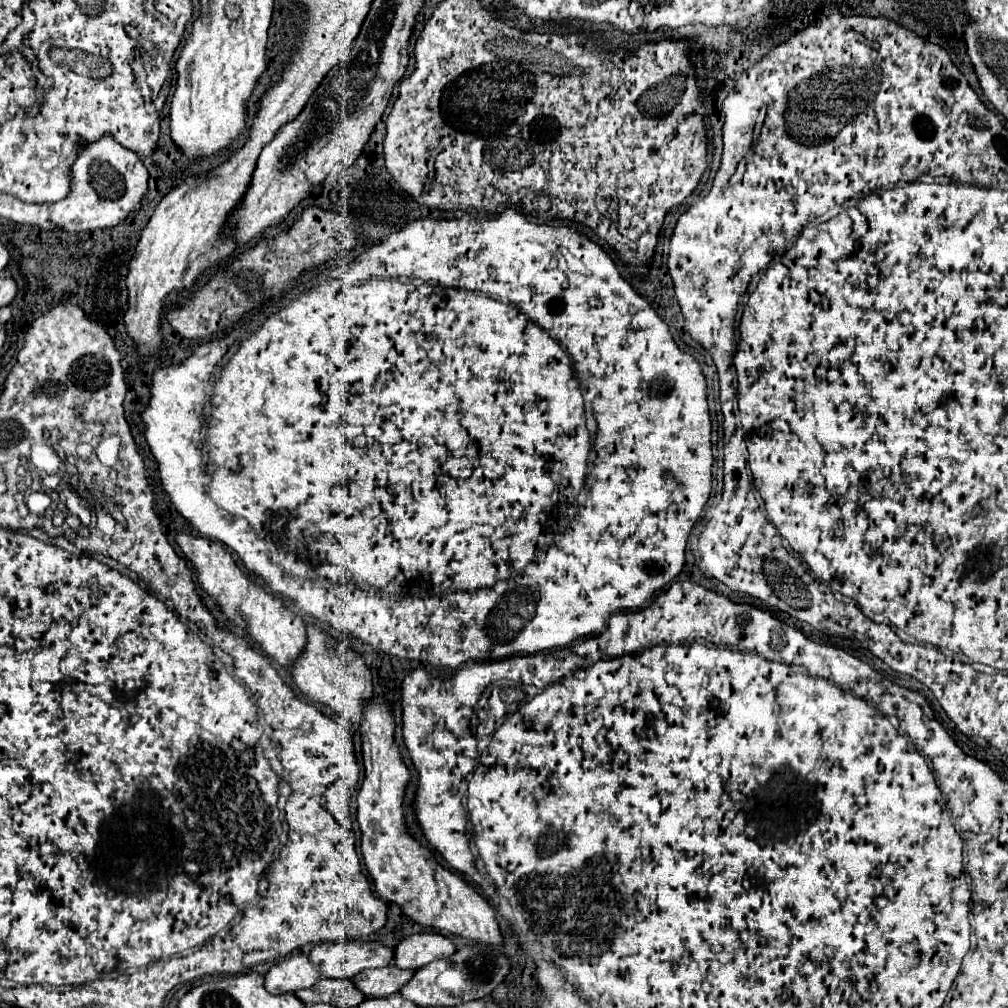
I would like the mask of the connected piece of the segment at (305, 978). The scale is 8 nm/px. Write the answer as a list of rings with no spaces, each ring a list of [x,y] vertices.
[[[294,954],[270,968],[266,974],[266,990],[270,994],[296,992],[300,988],[310,988],[320,978],[318,968],[308,960],[306,954]]]

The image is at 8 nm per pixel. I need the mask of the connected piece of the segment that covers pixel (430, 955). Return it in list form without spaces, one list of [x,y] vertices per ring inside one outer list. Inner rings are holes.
[[[422,932],[404,938],[394,950],[394,964],[398,968],[418,970],[428,962],[450,956],[456,950],[450,938],[436,932]]]

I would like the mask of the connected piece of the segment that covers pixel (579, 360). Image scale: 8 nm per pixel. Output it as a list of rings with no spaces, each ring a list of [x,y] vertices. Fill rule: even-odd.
[[[506,208],[506,210],[504,210],[504,212],[502,212],[502,214],[500,214],[500,218],[488,218],[488,220],[484,220],[484,222],[480,222],[480,220],[476,220],[476,218],[472,218],[472,216],[468,216],[468,214],[464,214],[464,216],[460,216],[460,218],[452,218],[452,220],[434,220],[434,218],[426,218],[426,220],[414,220],[414,222],[410,222],[410,224],[408,224],[408,226],[406,226],[406,228],[402,228],[402,230],[400,230],[400,232],[396,232],[396,234],[390,234],[390,236],[386,236],[386,238],[384,238],[384,240],[382,240],[382,242],[380,242],[380,244],[378,244],[378,246],[372,246],[372,248],[370,248],[370,250],[366,250],[366,252],[364,252],[364,254],[362,254],[362,256],[360,256],[360,258],[358,258],[358,260],[356,260],[356,262],[354,262],[354,264],[349,264],[349,265],[347,265],[347,266],[337,266],[337,267],[335,267],[335,268],[334,268],[334,269],[329,269],[329,268],[328,268],[328,269],[327,269],[327,267],[325,267],[325,266],[323,266],[323,267],[322,267],[322,268],[321,268],[321,272],[322,272],[322,277],[321,277],[321,279],[320,279],[320,281],[319,281],[319,284],[318,284],[318,288],[316,288],[316,290],[310,290],[310,292],[304,292],[304,294],[300,294],[300,295],[299,295],[299,297],[298,297],[298,300],[294,300],[294,302],[290,302],[290,304],[288,304],[288,306],[286,306],[286,308],[282,308],[282,310],[280,310],[280,312],[278,312],[278,314],[274,314],[274,316],[270,316],[270,318],[266,318],[266,319],[264,319],[264,320],[262,320],[262,322],[260,322],[260,323],[257,323],[257,324],[256,324],[256,323],[255,323],[255,322],[249,322],[249,315],[248,315],[248,316],[247,316],[247,315],[246,315],[246,316],[245,316],[245,317],[246,317],[246,318],[244,318],[244,320],[243,320],[243,321],[242,321],[242,322],[241,322],[241,323],[240,323],[240,324],[239,324],[239,325],[236,325],[236,328],[234,328],[234,330],[232,330],[232,332],[230,332],[230,334],[228,334],[228,336],[226,336],[226,338],[220,338],[220,340],[212,340],[212,342],[208,342],[208,344],[202,344],[202,346],[200,346],[200,348],[198,348],[198,350],[196,350],[196,352],[194,352],[194,354],[192,354],[192,356],[190,356],[190,358],[186,358],[186,360],[184,360],[184,362],[180,362],[180,364],[178,364],[178,366],[166,366],[166,368],[160,368],[160,370],[156,370],[156,374],[154,374],[154,376],[152,376],[152,390],[150,390],[150,392],[152,392],[152,398],[150,398],[150,404],[148,404],[148,408],[146,408],[146,410],[144,410],[144,412],[142,412],[142,420],[144,420],[144,424],[146,424],[146,440],[148,440],[148,444],[150,444],[150,450],[152,450],[152,454],[154,454],[154,456],[156,456],[156,460],[158,460],[158,470],[160,470],[160,478],[162,478],[162,484],[164,484],[164,490],[166,490],[166,492],[168,492],[168,496],[170,496],[170,500],[172,500],[172,506],[174,506],[174,508],[176,508],[176,510],[178,510],[178,512],[180,512],[180,514],[182,514],[182,516],[184,516],[184,518],[186,518],[186,520],[188,520],[188,522],[190,522],[190,524],[192,524],[192,526],[194,526],[194,528],[196,528],[196,530],[198,530],[198,532],[200,532],[200,534],[202,534],[202,536],[206,536],[206,538],[212,538],[212,540],[220,540],[220,542],[222,542],[222,544],[226,544],[226,546],[228,546],[228,548],[232,548],[232,550],[234,550],[234,552],[236,552],[236,554],[238,554],[238,556],[240,556],[240,560],[242,560],[242,562],[244,562],[244,566],[246,566],[246,568],[248,568],[248,570],[250,570],[250,572],[254,572],[254,574],[256,574],[256,576],[259,576],[259,577],[261,577],[261,578],[264,578],[264,582],[266,582],[266,584],[268,584],[268,588],[270,588],[270,590],[272,590],[272,592],[274,592],[274,594],[276,594],[276,596],[280,596],[280,598],[284,598],[284,600],[286,600],[286,598],[290,598],[290,600],[294,600],[294,602],[296,602],[296,604],[298,604],[298,608],[300,608],[300,610],[302,610],[302,612],[306,612],[306,614],[310,614],[310,616],[312,616],[312,618],[316,618],[316,620],[320,620],[320,622],[324,622],[324,624],[328,624],[328,626],[332,626],[332,628],[334,628],[334,630],[338,630],[338,632],[350,632],[350,634],[352,634],[352,636],[360,636],[360,638],[362,638],[362,640],[364,640],[364,642],[366,642],[366,644],[370,644],[370,646],[372,646],[372,648],[376,648],[376,650],[384,650],[384,652],[388,652],[388,654],[392,654],[392,656],[396,656],[396,658],[406,658],[406,660],[418,660],[418,662],[426,662],[426,664],[430,664],[430,666],[434,666],[434,668],[438,668],[438,670],[456,670],[456,668],[458,668],[458,666],[462,666],[462,664],[464,664],[464,662],[468,662],[468,660],[498,660],[498,658],[508,658],[508,656],[516,656],[516,654],[536,654],[536,652],[542,652],[542,650],[550,650],[550,648],[556,648],[556,646],[568,646],[568,644],[572,644],[572,642],[576,642],[576,640],[584,640],[584,638],[588,638],[588,637],[591,637],[591,636],[598,636],[598,634],[601,634],[601,633],[602,633],[602,630],[606,630],[606,628],[608,628],[608,621],[609,621],[609,619],[610,619],[610,618],[611,618],[611,617],[612,617],[612,616],[613,616],[613,615],[615,615],[615,614],[619,614],[619,613],[620,613],[620,612],[622,612],[622,611],[624,611],[624,610],[628,610],[628,611],[635,611],[635,612],[638,612],[638,610],[642,610],[642,608],[647,608],[647,606],[646,606],[646,600],[650,600],[650,598],[652,598],[652,596],[654,596],[654,592],[658,592],[658,590],[662,590],[662,588],[666,588],[666,586],[668,586],[668,584],[670,584],[670,582],[672,582],[672,580],[674,580],[674,578],[676,578],[676,576],[678,576],[678,574],[680,574],[680,570],[682,570],[682,566],[684,566],[684,558],[686,558],[686,542],[688,542],[688,534],[690,534],[690,530],[692,530],[692,526],[694,526],[694,522],[696,522],[696,520],[698,520],[698,516],[700,516],[700,512],[702,512],[702,508],[704,508],[704,504],[706,504],[706,502],[708,502],[708,498],[710,498],[710,490],[712,490],[712,472],[710,472],[710,468],[712,468],[712,448],[710,448],[710,432],[712,432],[712,424],[710,424],[710,414],[708,414],[708,402],[706,402],[706,382],[704,382],[704,376],[702,376],[702,370],[700,370],[700,366],[698,366],[698,362],[696,362],[696,360],[694,360],[694,358],[692,358],[692,356],[690,356],[690,354],[686,354],[686,352],[682,352],[682,350],[680,350],[680,348],[678,348],[678,346],[676,346],[676,342],[674,342],[674,340],[672,340],[672,334],[670,334],[670,332],[668,332],[668,326],[666,326],[666,324],[664,324],[664,322],[662,322],[662,320],[660,320],[660,316],[658,316],[658,314],[656,314],[656,312],[654,312],[654,310],[652,310],[652,306],[650,306],[650,304],[648,304],[648,302],[646,302],[646,300],[644,300],[644,298],[642,298],[642,296],[638,296],[638,294],[636,294],[636,290],[634,290],[634,288],[632,288],[632,286],[630,286],[630,282],[626,282],[626,280],[624,280],[624,278],[622,278],[622,276],[620,276],[620,272],[618,272],[618,266],[616,266],[616,264],[614,264],[614,260],[612,260],[612,258],[610,258],[610,256],[608,256],[608,254],[606,254],[606,252],[604,252],[604,250],[602,250],[602,248],[600,248],[600,246],[598,246],[598,244],[594,244],[594,242],[590,242],[590,240],[588,240],[588,238],[584,238],[584,236],[582,236],[582,234],[580,234],[580,232],[578,232],[578,230],[576,230],[576,228],[568,228],[568,226],[560,226],[560,228],[556,228],[556,226],[538,226],[538,224],[532,224],[532,222],[528,222],[528,220],[526,220],[526,218],[524,218],[524,216],[522,216],[522,214],[520,214],[520,212],[518,212],[518,210],[514,210],[514,208]],[[398,278],[412,278],[412,280],[422,280],[422,282],[406,282],[406,284],[402,284],[402,282],[398,282]],[[234,342],[242,342],[242,344],[240,344],[240,346],[238,346],[238,350],[236,350],[236,354],[234,354],[234,356],[232,356],[232,358],[230,358],[230,362],[228,362],[228,364],[226,364],[226,366],[224,366],[224,368],[222,368],[222,367],[223,367],[223,365],[224,365],[224,363],[225,363],[225,362],[226,362],[226,358],[228,358],[228,356],[226,356],[226,354],[228,354],[228,350],[230,350],[230,348],[232,348],[232,344],[234,344]],[[212,384],[214,384],[214,390],[212,390],[212,414],[210,414],[210,422],[208,422],[208,414],[207,414],[207,410],[208,410],[208,408],[209,408],[209,406],[210,406],[210,394],[208,394],[208,390],[210,390],[210,388],[212,388]],[[584,402],[586,402],[586,404],[590,404],[590,408],[592,408],[592,416],[594,416],[594,420],[596,420],[596,424],[598,424],[598,432],[596,432],[596,434],[594,434],[594,436],[592,436],[592,448],[594,448],[594,452],[596,452],[596,458],[594,458],[594,462],[592,462],[592,470],[590,470],[590,472],[588,472],[588,476],[586,476],[586,470],[588,470],[588,454],[590,454],[590,432],[588,432],[588,430],[586,430],[586,424],[584,424]],[[584,482],[586,482],[586,492],[588,492],[588,498],[586,498],[586,500],[584,500],[584,502],[582,502],[582,506],[580,506],[580,508],[578,508],[578,504],[574,504],[574,500],[576,500],[576,498],[578,498],[578,494],[580,494],[580,490],[582,490],[582,488],[584,488]],[[568,522],[572,522],[572,524],[570,524],[570,528],[568,528],[568,530],[566,530],[566,532],[564,532],[564,534],[560,534],[560,530],[562,530],[562,528],[566,528],[566,526],[568,526]],[[448,588],[450,588],[450,590],[478,590],[478,588],[482,588],[482,592],[444,592],[444,594],[442,594],[442,596],[430,596],[430,592],[434,592],[434,594],[440,594],[440,592],[442,592],[442,590],[448,590]],[[406,594],[418,594],[418,596],[422,596],[422,594],[428,594],[428,596],[422,596],[422,598],[420,598],[420,600],[412,600],[412,596],[406,596]]]

